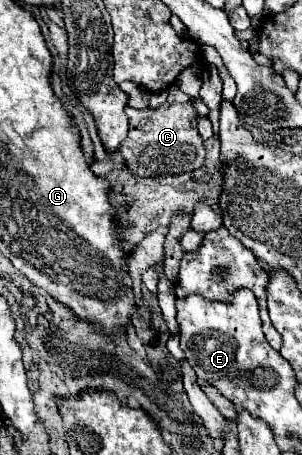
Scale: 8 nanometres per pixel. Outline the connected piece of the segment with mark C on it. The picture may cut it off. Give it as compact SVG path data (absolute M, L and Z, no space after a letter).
M190 102L172 106L162 104L156 110L136 110L126 106L126 114L130 120L130 130L126 140L120 144L120 154L136 176L166 176L202 168L204 144L196 128L196 110Z

